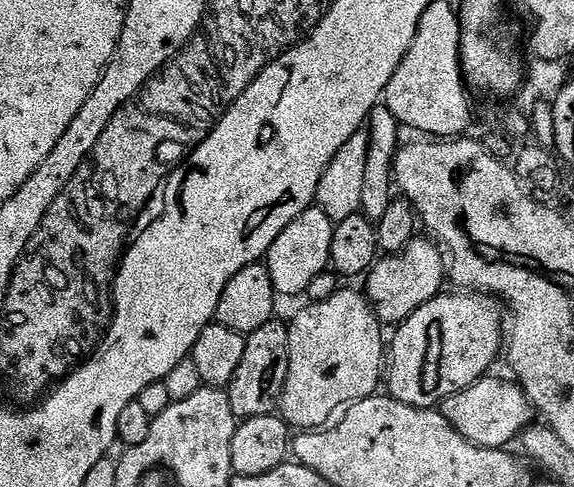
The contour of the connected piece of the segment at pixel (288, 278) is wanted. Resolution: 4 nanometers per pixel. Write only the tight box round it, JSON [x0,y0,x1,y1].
[264,207,335,297]

